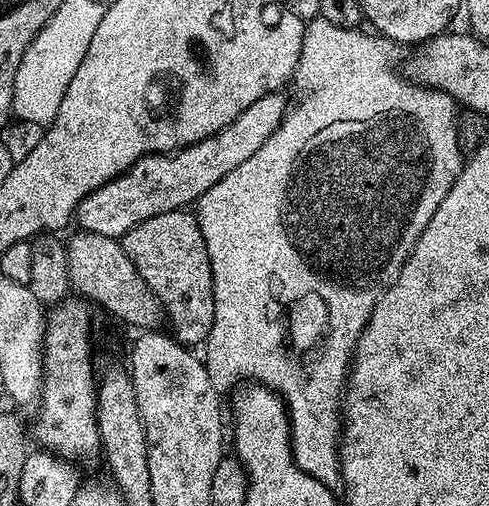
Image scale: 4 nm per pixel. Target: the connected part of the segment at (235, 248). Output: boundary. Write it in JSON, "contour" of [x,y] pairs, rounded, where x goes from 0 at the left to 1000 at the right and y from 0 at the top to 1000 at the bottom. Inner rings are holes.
{"contour":[[[652,32],[636,38],[618,85],[613,150],[634,158],[642,174],[630,176],[620,186],[618,200],[579,227],[577,245],[554,265],[548,281],[540,281],[540,289],[532,289],[532,296],[524,296],[515,312],[507,312],[507,320],[483,328],[474,344],[450,352],[450,360],[442,360],[434,375],[425,375],[401,397],[405,445],[409,462],[417,462],[417,486],[425,486],[438,567],[438,634],[417,676],[417,717],[425,747],[434,747],[434,763],[450,779],[468,777],[489,755],[526,755],[569,777],[585,796],[585,816],[593,820],[593,885],[601,893],[605,921],[613,921],[622,937],[638,937],[638,945],[677,960],[689,958],[695,949],[695,792],[703,781],[716,713],[724,708],[724,688],[769,597],[781,587],[789,567],[814,547],[859,462],[867,462],[867,447],[883,439],[892,407],[908,399],[908,383],[924,375],[924,360],[933,360],[933,352],[945,342],[949,322],[949,302],[937,287],[939,208],[912,182],[857,170],[828,148],[812,150],[820,93],[779,67],[748,65],[742,59],[746,57],[734,53],[687,51]],[[671,61],[710,75],[679,79],[671,75]]]}

